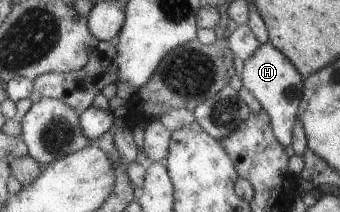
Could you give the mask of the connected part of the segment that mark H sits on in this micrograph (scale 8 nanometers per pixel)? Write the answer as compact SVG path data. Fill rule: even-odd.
M271 42L264 43L244 64L240 78L243 87L248 89L271 116L275 135L279 141L287 147L292 145L295 125L298 124L298 113L302 104L302 93L306 88L306 80L297 66L287 57L287 54L279 51Z

